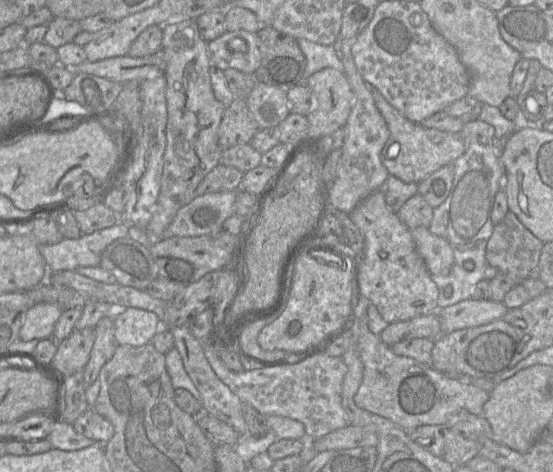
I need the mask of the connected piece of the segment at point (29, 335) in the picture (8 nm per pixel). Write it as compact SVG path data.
M39 303L34 305L25 313L19 332L19 339L28 342L33 339L52 338L55 324L62 312L62 307L57 303Z

